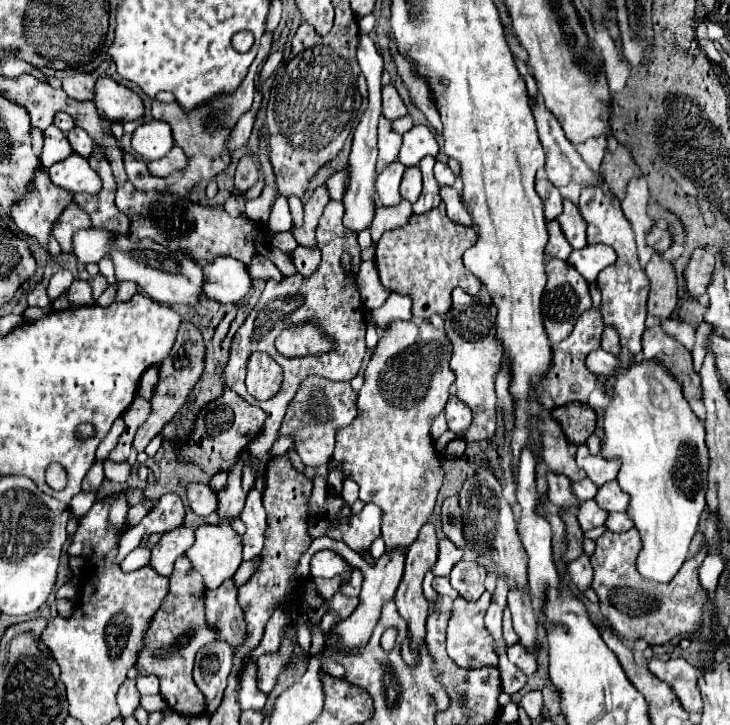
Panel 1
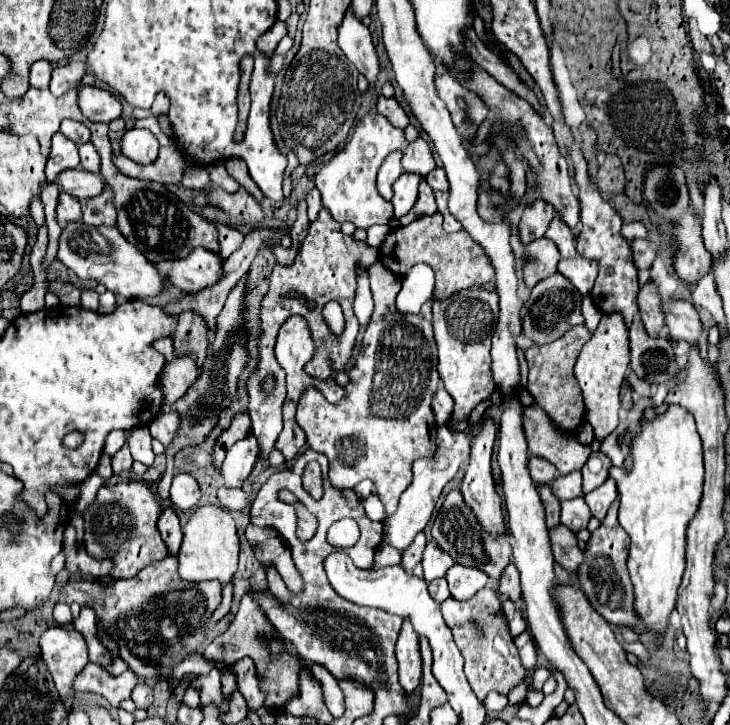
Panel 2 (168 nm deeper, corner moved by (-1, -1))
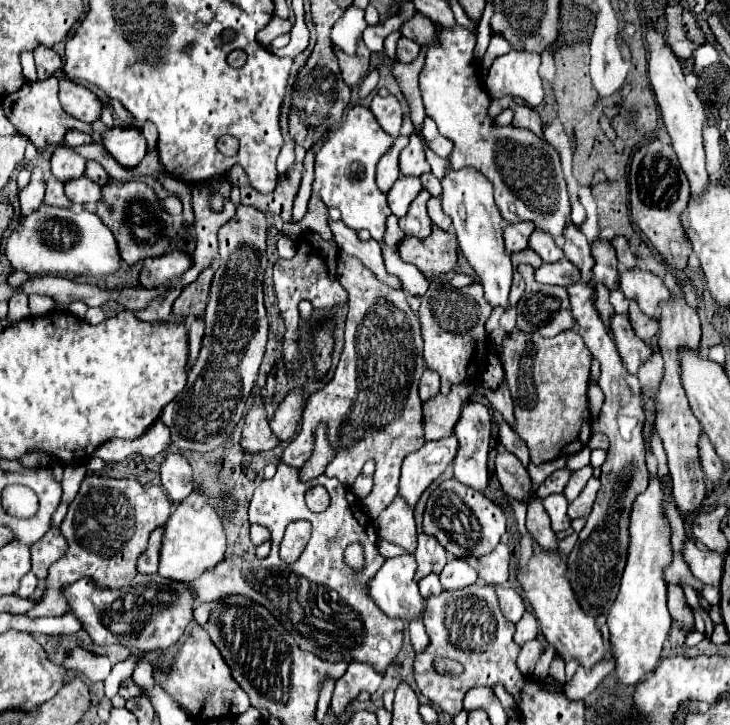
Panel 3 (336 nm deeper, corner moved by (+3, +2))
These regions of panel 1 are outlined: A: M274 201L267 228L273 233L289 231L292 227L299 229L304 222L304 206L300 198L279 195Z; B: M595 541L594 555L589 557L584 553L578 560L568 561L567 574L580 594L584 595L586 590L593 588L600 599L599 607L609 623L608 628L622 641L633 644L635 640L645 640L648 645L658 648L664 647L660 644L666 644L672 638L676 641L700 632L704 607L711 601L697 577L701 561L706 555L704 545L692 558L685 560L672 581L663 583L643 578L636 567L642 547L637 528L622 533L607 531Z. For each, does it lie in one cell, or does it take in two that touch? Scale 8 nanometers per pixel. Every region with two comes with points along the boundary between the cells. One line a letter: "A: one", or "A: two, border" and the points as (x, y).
A: two, border (287, 198), (292, 220), (291, 224), (293, 226)
B: two, border (590, 557), (593, 569), (591, 587)

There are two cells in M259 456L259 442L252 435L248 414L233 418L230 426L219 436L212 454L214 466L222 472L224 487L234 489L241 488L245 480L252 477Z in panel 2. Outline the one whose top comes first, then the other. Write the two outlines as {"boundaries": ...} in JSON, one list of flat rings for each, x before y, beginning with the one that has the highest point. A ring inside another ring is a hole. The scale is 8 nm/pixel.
{"boundaries":[[[241,414,235,416,230,426,219,436,217,444,213,449,214,466,222,468,222,463,226,453,230,451,230,447,249,434,252,434,251,418,249,418,249,415]],[[249,434,231,446,220,468,224,487,241,488,245,480,252,477,253,466,259,456,259,442,255,435]]]}

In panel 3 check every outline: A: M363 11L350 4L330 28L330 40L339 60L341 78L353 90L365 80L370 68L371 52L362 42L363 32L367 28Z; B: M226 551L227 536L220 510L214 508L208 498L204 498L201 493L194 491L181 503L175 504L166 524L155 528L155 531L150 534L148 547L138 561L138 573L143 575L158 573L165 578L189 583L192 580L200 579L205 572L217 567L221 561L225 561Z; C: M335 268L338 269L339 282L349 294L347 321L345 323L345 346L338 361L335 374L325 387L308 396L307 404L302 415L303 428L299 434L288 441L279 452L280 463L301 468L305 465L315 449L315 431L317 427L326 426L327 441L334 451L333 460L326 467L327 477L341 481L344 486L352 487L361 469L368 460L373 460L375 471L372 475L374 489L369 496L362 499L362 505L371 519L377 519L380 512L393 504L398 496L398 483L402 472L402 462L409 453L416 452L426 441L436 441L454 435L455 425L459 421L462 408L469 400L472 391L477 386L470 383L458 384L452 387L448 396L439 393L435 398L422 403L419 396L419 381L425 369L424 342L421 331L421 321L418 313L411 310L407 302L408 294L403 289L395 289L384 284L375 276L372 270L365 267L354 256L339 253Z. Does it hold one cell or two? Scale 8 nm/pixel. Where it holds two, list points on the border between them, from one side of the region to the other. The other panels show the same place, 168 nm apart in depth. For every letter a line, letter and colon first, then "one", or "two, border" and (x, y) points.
A: two, border (361, 40), (357, 45), (354, 55), (346, 54), (338, 47), (334, 47)
B: two, border (164, 525), (160, 549), (158, 572)
C: two, border (423, 403), (421, 410), (426, 440)

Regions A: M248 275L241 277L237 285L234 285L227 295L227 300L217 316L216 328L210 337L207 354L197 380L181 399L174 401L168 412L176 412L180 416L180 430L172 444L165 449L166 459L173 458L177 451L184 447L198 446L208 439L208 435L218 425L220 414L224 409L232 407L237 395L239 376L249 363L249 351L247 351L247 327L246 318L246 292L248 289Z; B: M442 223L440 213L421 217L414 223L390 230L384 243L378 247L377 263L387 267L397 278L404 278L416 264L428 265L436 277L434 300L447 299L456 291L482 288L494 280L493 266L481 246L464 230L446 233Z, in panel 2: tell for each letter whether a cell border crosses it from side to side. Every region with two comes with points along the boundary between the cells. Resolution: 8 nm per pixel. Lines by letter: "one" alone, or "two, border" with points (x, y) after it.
A: one
B: one

